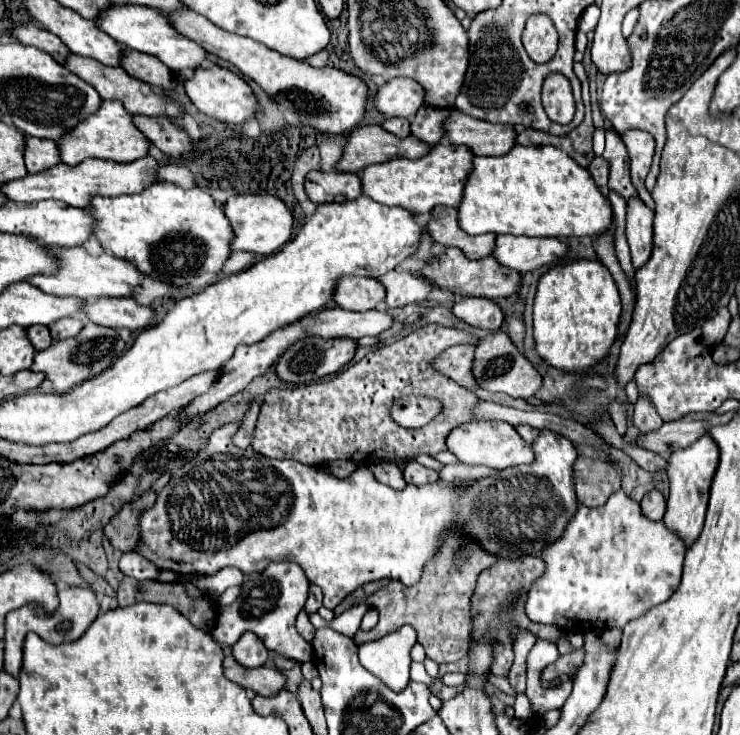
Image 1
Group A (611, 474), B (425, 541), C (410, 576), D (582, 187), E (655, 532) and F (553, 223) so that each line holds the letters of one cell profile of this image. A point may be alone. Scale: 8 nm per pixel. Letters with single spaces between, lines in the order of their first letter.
A
B C
D F
E

